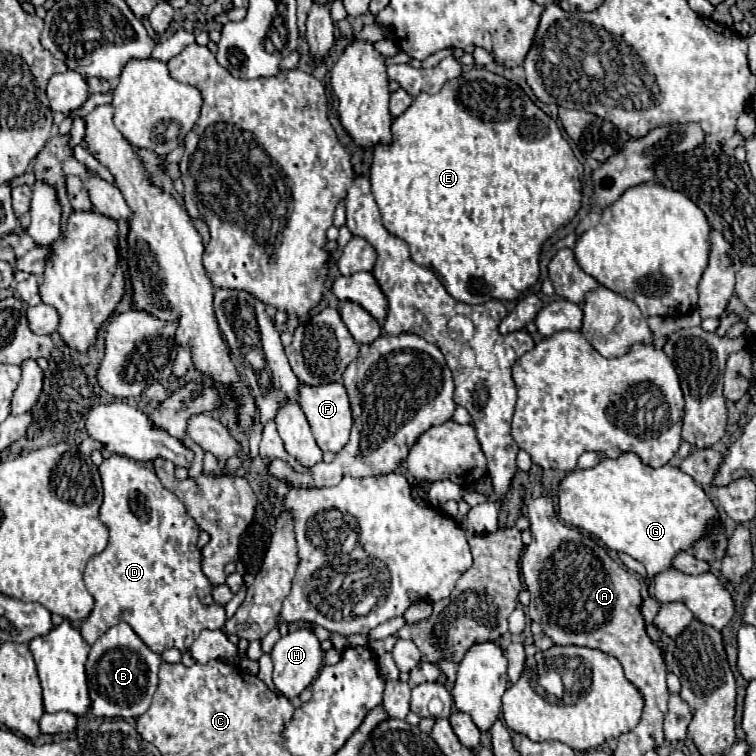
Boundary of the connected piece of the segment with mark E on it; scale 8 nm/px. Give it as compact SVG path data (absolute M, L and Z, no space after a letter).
M475 67L475 69L465 71L461 77L447 81L443 85L443 89L435 95L419 93L415 97L415 101L407 107L407 111L393 119L391 131L393 131L391 145L379 143L375 147L373 163L371 163L371 191L373 191L373 197L379 205L385 229L409 245L411 259L415 263L435 271L437 279L445 285L447 293L453 299L467 303L467 305L487 303L489 299L513 301L527 287L535 285L539 279L539 251L541 251L543 241L547 237L551 237L555 229L565 225L577 213L577 209L581 205L579 177L583 173L583 165L575 159L575 155L573 155L569 143L563 139L557 123L549 115L545 115L523 93L523 89L517 83L513 83L501 75L495 75L483 67Z

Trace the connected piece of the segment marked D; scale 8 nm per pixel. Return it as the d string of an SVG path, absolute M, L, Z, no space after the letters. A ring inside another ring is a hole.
M123 455L105 457L99 465L99 475L103 481L103 505L99 519L109 529L109 543L103 553L89 559L85 569L85 585L95 599L91 615L81 623L81 635L85 641L93 645L101 633L125 621L149 649L163 653L173 647L179 651L187 649L203 629L221 629L225 623L225 607L207 607L201 601L211 593L213 585L201 569L201 549L197 547L199 527L187 515L183 501L161 485L153 469Z

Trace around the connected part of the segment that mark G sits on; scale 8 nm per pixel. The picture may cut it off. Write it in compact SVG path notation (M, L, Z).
M621 453L615 459L603 457L591 469L575 469L567 473L565 479L559 483L557 497L559 517L567 525L599 537L607 545L607 549L627 553L633 559L641 561L649 577L667 569L675 553L691 549L693 541L697 541L697 537L701 537L701 533L705 533L705 529L719 517L719 511L709 499L709 495L687 473L669 463L659 469L653 469L645 465L635 453Z

